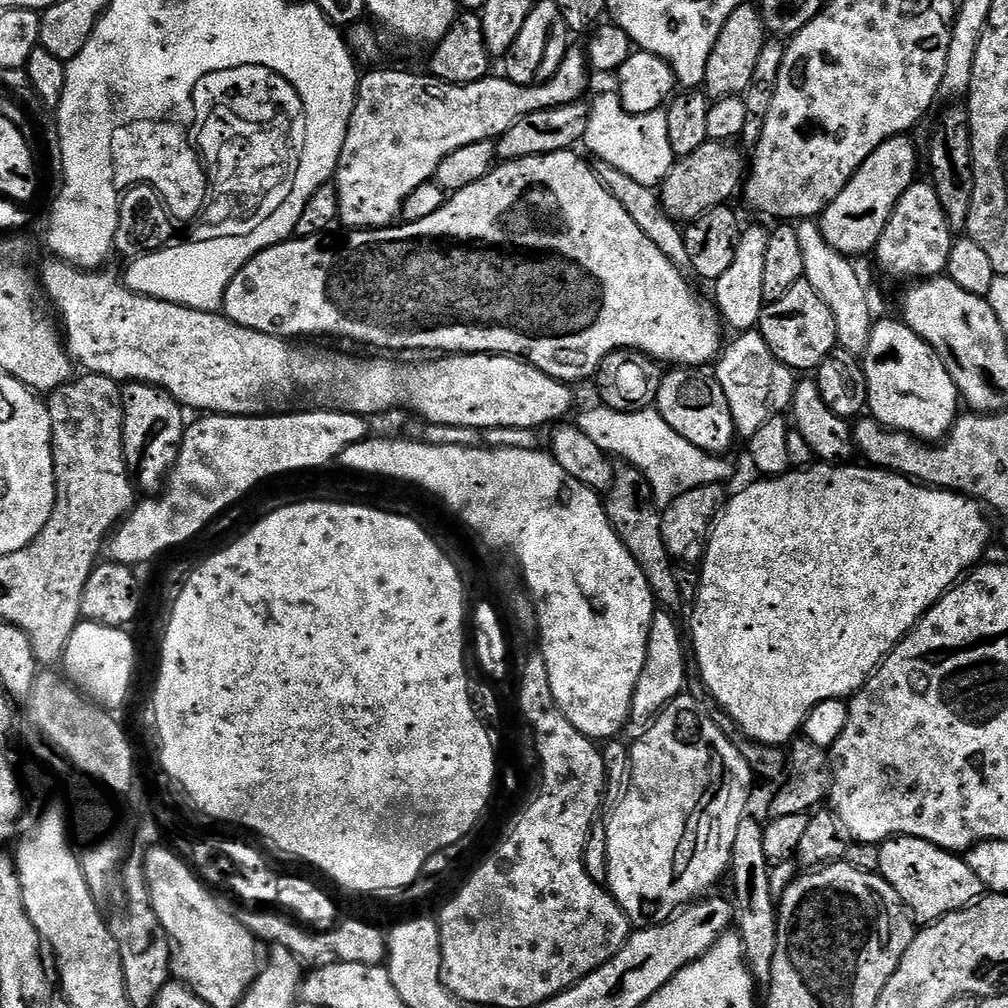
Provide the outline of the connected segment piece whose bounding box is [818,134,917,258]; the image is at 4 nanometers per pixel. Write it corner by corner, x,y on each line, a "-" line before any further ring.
905,134
882,142
882,146
878,146
878,150
862,162
842,194
838,194
838,198
834,198
834,202
830,202
828,209
819,217
822,234
834,250
849,258
857,258
867,252
869,255
875,249
898,198
902,198
904,191
917,179
916,144
912,138

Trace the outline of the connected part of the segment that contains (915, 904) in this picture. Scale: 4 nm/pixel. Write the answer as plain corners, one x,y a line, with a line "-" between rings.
894,836
879,845
879,850
879,875
888,880
890,886
894,886
894,890
900,895
900,901
917,925
934,924
946,914
975,904
985,895
986,889
978,874
970,870
967,859
955,852
948,852
945,848
913,836

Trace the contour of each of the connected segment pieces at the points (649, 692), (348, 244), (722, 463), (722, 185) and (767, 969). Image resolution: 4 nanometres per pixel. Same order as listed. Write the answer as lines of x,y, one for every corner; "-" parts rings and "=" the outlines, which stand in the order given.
660,610
657,611
656,615
653,616
652,621
650,622
650,634
648,635
648,649
646,650
646,662
642,666
642,674
638,678
638,686
634,686
634,698
632,699
632,715
630,717
631,723
634,725
640,724
639,726
647,726
652,723
653,720
656,719
657,716
660,715
661,712
664,711
665,708
668,707
669,700
675,700
677,696
681,695
685,691
686,688
686,680
684,684
684,667
687,666
687,664
690,664
690,660
688,657
688,660
686,657
684,657
684,648
686,652
686,636
684,633
684,636
682,633
680,633
680,628
678,625
676,625
676,620
671,611
668,610
=
572,150
563,152
551,152
545,156
531,156
530,158
522,158
521,160
509,160
500,162
493,167
478,182
474,182
470,186
466,186
462,190
451,193
445,199
444,204
438,210
434,210
434,214
430,214
430,218
422,218
422,222
414,222
413,224
401,223
399,226
389,226
387,228
374,228
371,230
352,230
348,236
336,236
333,240
328,240
324,236
302,236
299,238
289,238
281,244
270,246
266,250
258,253
250,262
246,262
246,266
242,266
242,270
238,270
238,274
234,274
234,278
230,282
230,286
224,295
222,305
223,315
234,321
238,326
246,326
250,330
258,330
262,334
270,334
271,336
282,336
285,338
304,338
300,336
341,336
344,340
357,340
360,344
373,344
376,348
389,348
392,352
416,352
419,348
425,348
426,351
432,352
428,354
495,354
498,356
519,356
521,360
527,360
533,364
538,370
542,370
546,374
550,374
556,380
565,382
573,382
572,380
584,380
595,377
596,372
600,369
600,363
605,360
608,355
617,350
635,350
645,352
647,356
651,356
653,360
663,362
668,366
708,366
720,356
722,352
722,343
720,344
720,328
722,329
722,320
718,315
717,309
711,303
708,304
704,300
696,297
694,289
688,285
688,280
683,271
674,266
674,262
670,262
670,258
666,258
666,254
662,254
662,250
658,250
658,246
654,246
654,242
650,242
650,238
646,238
646,234
642,234
642,230
638,226
638,222
634,222
634,218
630,218
630,214
626,214
626,210
622,210
622,202
618,202
618,198
614,198
614,194
597,176
595,167
584,160
576,157
577,153
=
596,406
593,412
578,420
578,427
598,446
613,457
621,456
624,462
644,475
652,495
666,506
674,498
707,484
724,484
732,476
732,464
728,458
701,450
687,442
655,410
619,412
=
707,140
694,154
679,157
673,163
670,174
666,174
658,189
660,205
677,222
691,222
706,215
711,208
729,203
732,195
741,191
746,180
746,156
732,142
=
745,818
738,822
738,835
734,837
730,865
730,880
732,876
732,884
736,887
734,924
744,947
744,961
756,978
767,978
772,974
778,923
778,904
772,901
772,876
768,873
770,865
766,854
762,854
763,833
764,824
761,821

